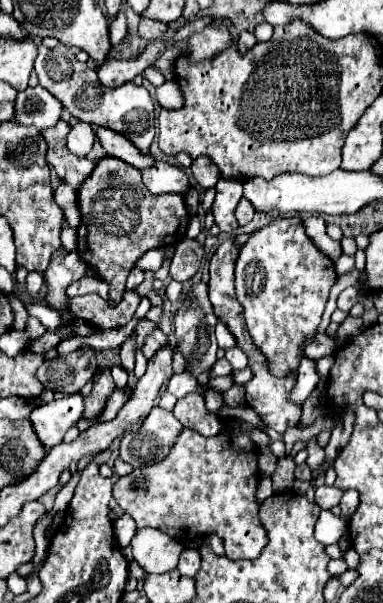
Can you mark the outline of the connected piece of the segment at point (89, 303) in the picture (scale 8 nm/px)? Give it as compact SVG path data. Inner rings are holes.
M134 290L124 294L122 306L110 306L96 292L70 298L70 302L68 302L68 310L72 312L72 316L86 320L88 324L92 324L100 330L120 328L120 326L128 324L134 318L136 308L138 308L138 294Z

